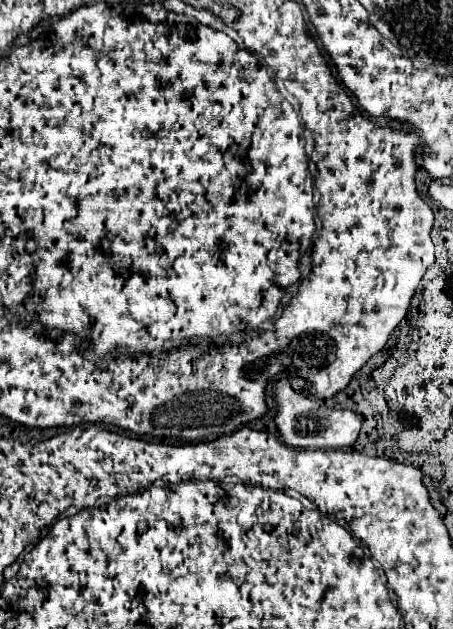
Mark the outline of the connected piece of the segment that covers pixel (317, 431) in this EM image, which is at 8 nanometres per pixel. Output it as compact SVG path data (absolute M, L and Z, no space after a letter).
M279 379L273 385L273 399L277 403L275 425L287 445L301 449L343 449L353 445L361 431L359 417L353 411L329 409L303 393L295 393L287 379Z

